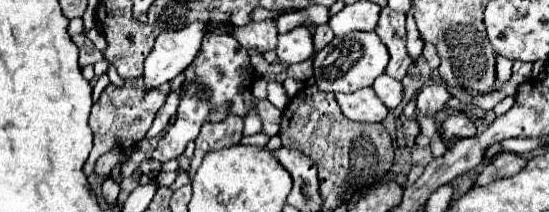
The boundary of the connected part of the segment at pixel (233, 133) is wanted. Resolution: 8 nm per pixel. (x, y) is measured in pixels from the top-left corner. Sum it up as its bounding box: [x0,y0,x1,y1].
[190,115,242,175]

